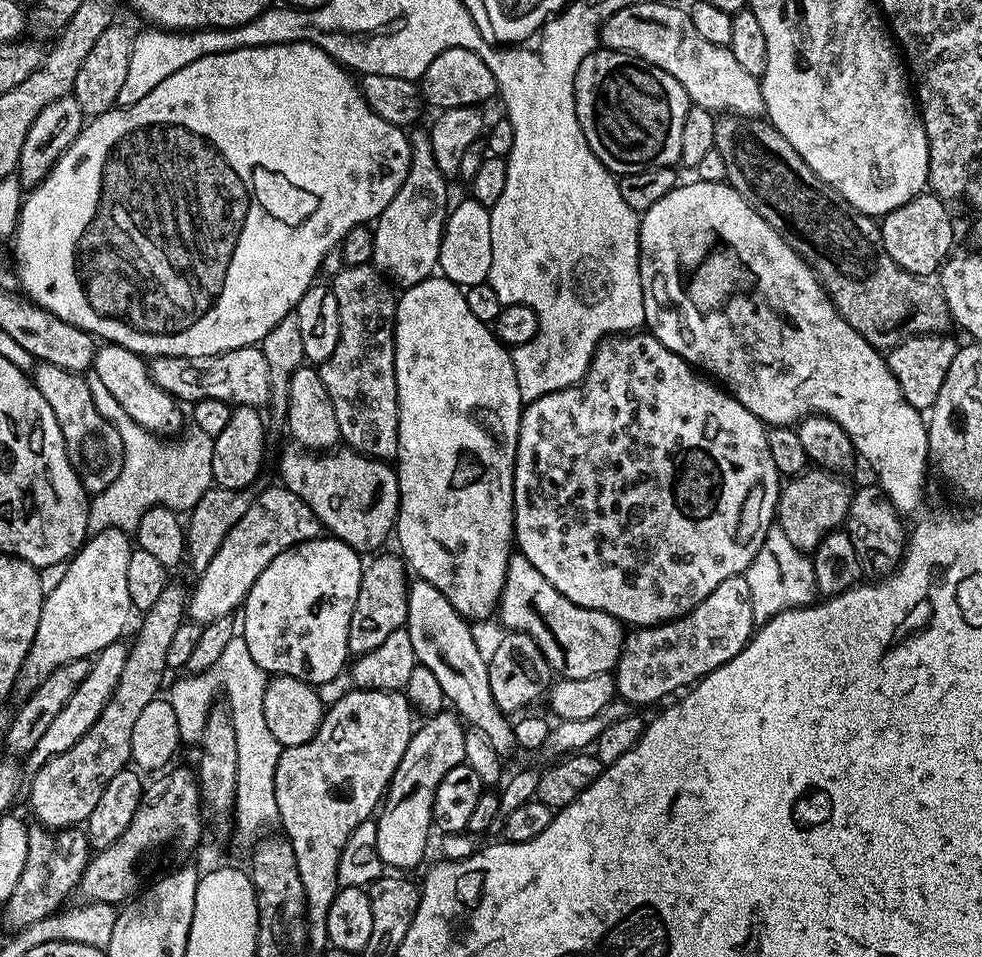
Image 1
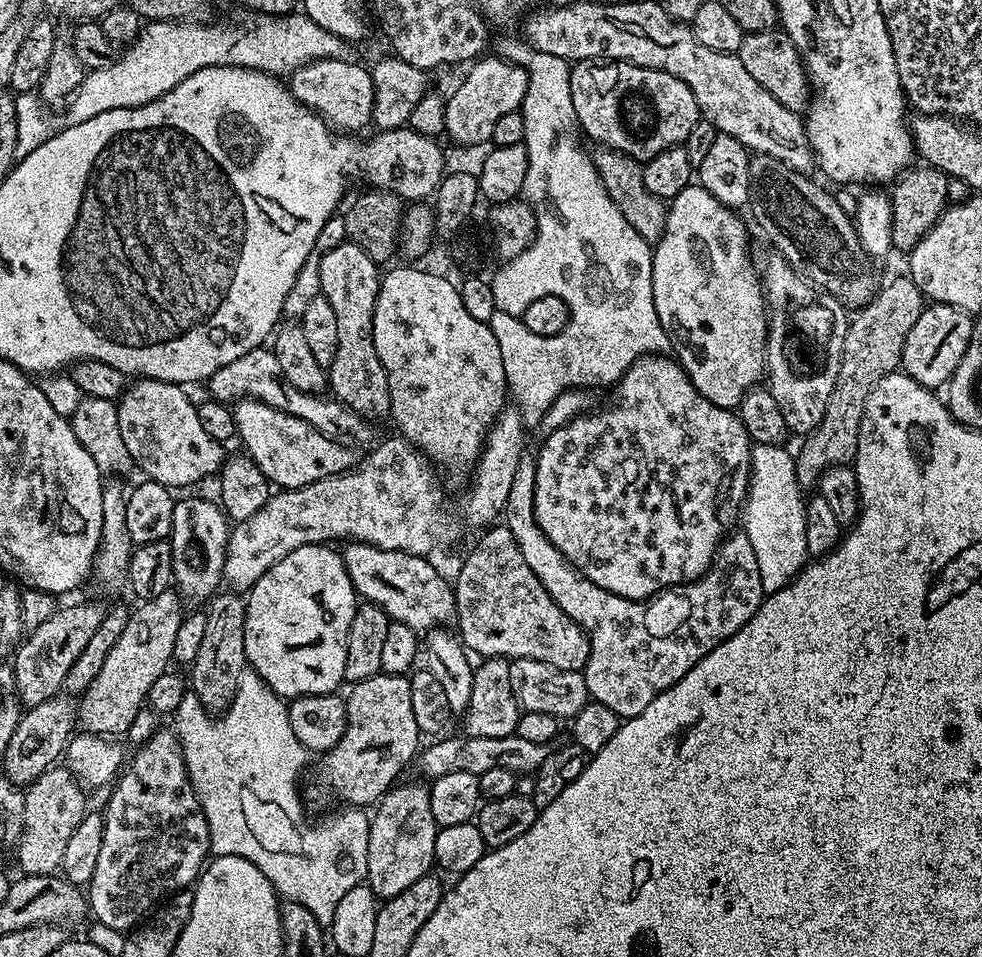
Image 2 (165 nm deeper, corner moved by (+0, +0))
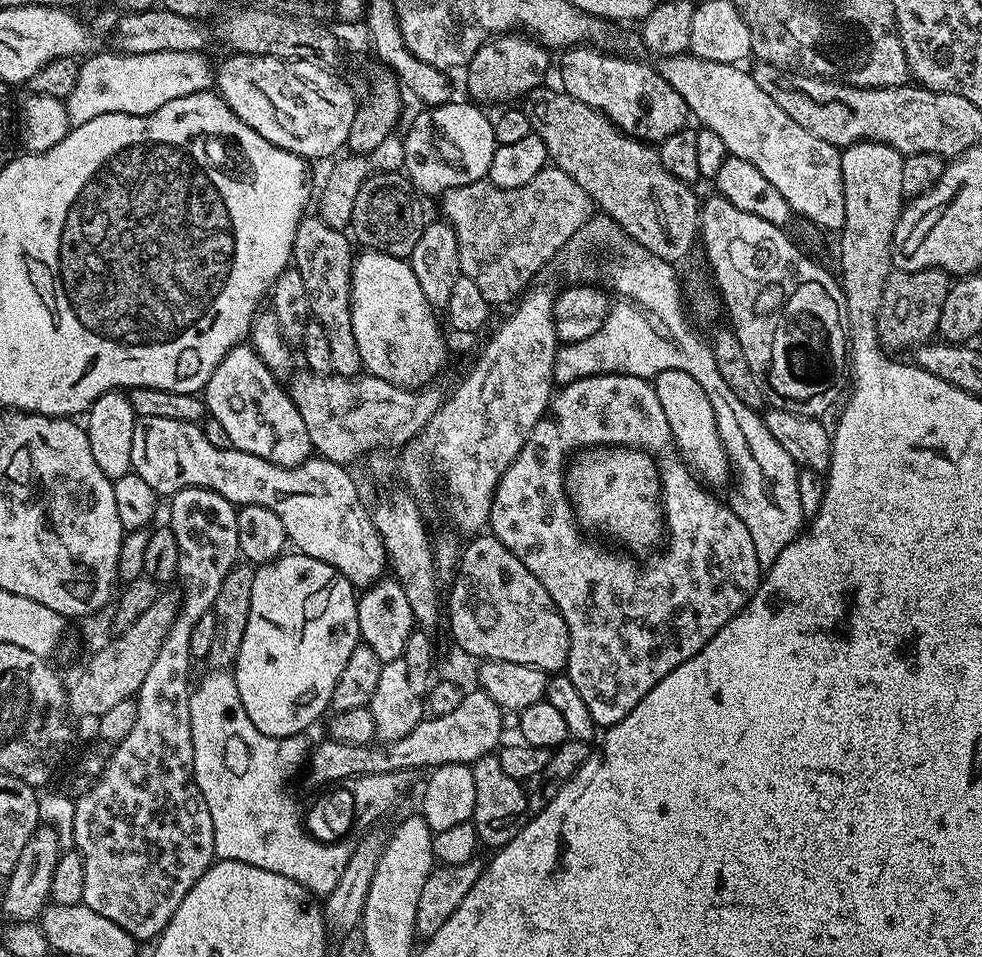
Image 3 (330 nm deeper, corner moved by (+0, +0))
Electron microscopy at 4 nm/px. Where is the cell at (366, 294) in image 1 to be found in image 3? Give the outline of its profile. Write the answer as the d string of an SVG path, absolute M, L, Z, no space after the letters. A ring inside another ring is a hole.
M306 214L294 236L292 260L294 267L306 282L306 294L310 294L312 315L326 330L330 338L330 362L332 372L337 376L361 375L362 365L358 354L358 342L354 342L354 322L352 321L352 265L353 245L348 245L349 237L343 231L328 226L320 215Z

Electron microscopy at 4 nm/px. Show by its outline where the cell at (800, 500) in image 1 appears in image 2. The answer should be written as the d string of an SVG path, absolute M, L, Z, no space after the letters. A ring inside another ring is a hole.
M901 274L885 288L883 285L877 291L876 297L851 317L844 335L838 382L834 382L834 390L830 390L826 414L822 414L822 422L818 422L816 429L803 437L804 445L800 452L795 453L796 473L801 489L815 489L820 476L828 468L836 468L839 464L851 465L855 461L866 398L870 398L879 380L893 375L900 368L906 334L910 334L914 322L918 322L925 307L924 293L912 281L911 276Z

